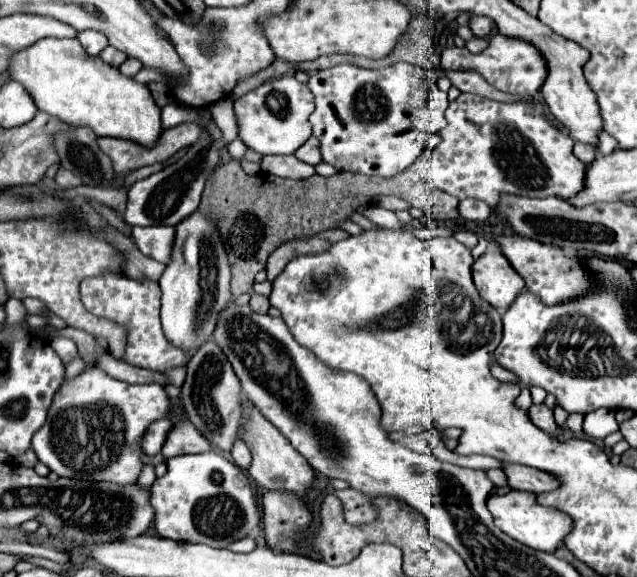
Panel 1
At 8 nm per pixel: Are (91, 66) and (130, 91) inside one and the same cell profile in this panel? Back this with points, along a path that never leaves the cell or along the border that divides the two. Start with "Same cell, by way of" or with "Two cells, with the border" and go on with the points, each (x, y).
Same cell, by way of (108, 85)

